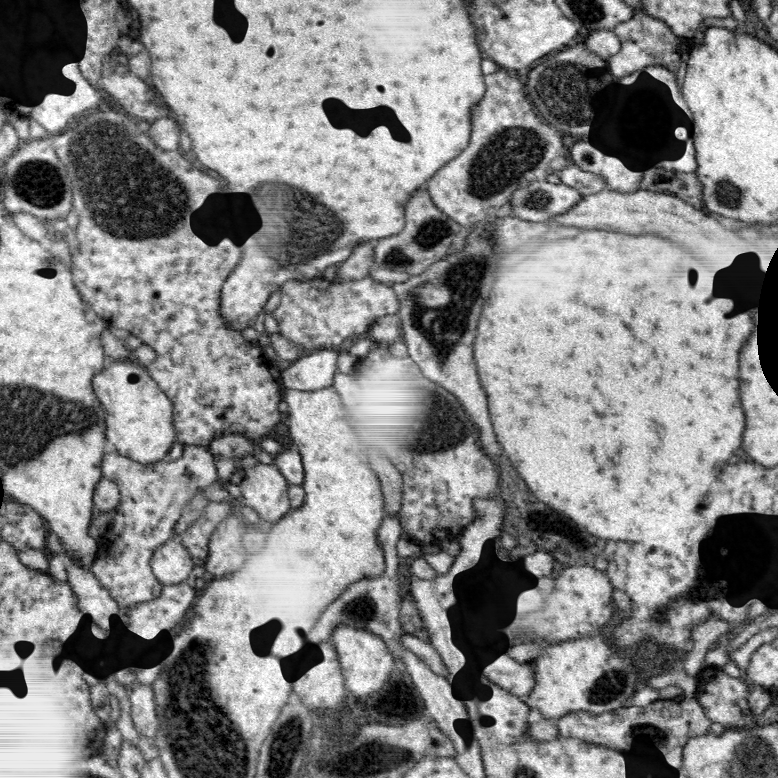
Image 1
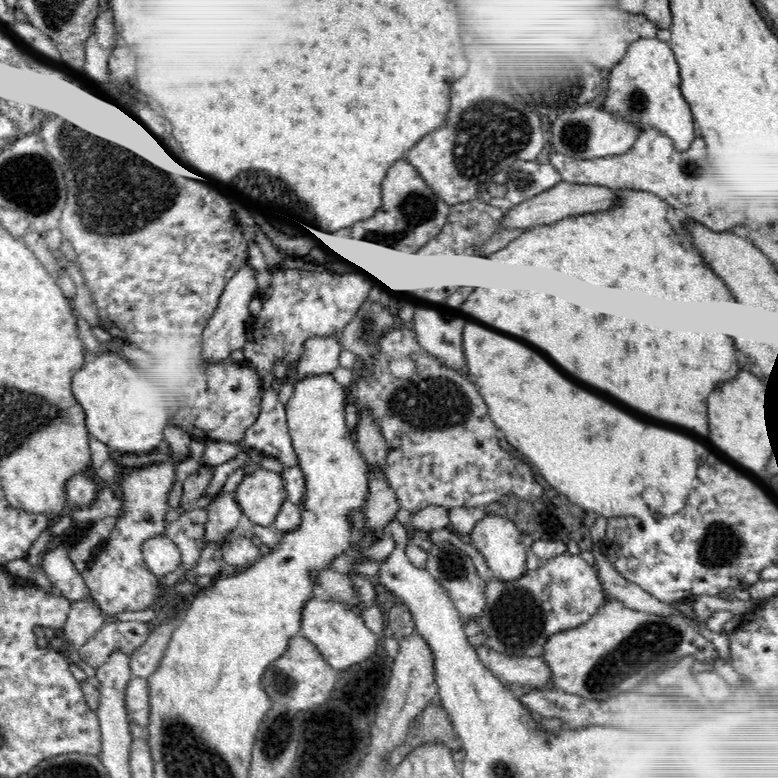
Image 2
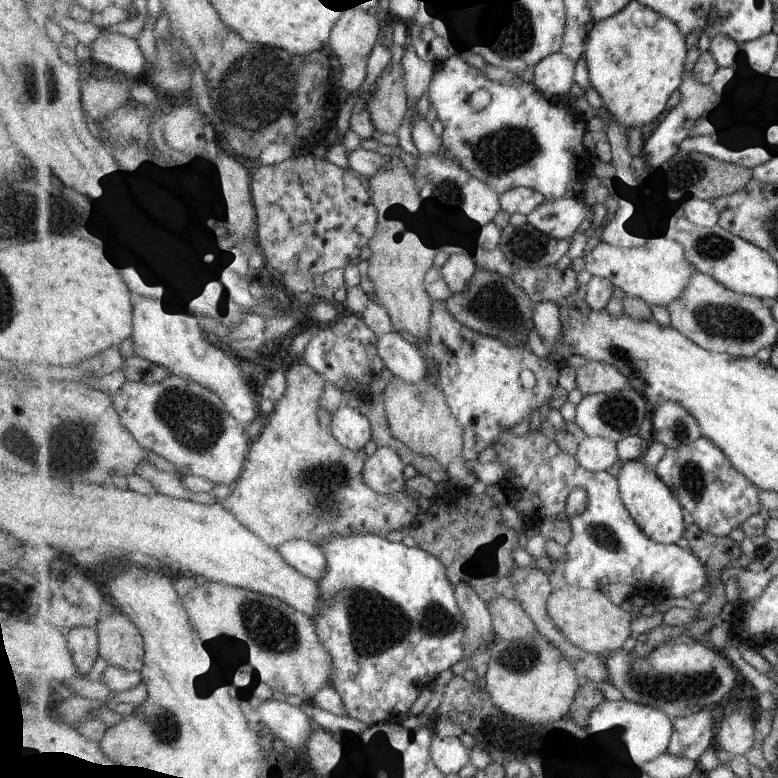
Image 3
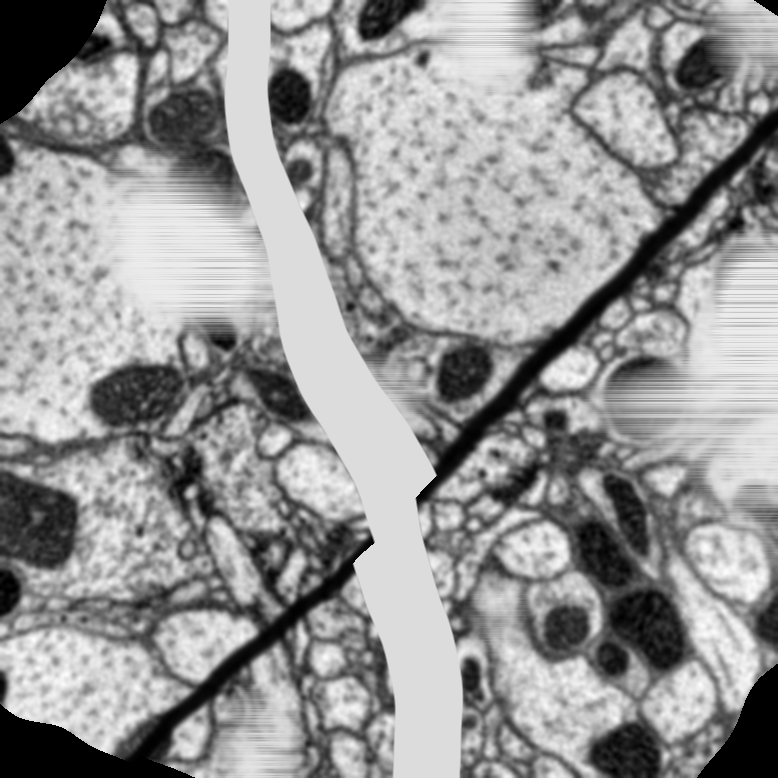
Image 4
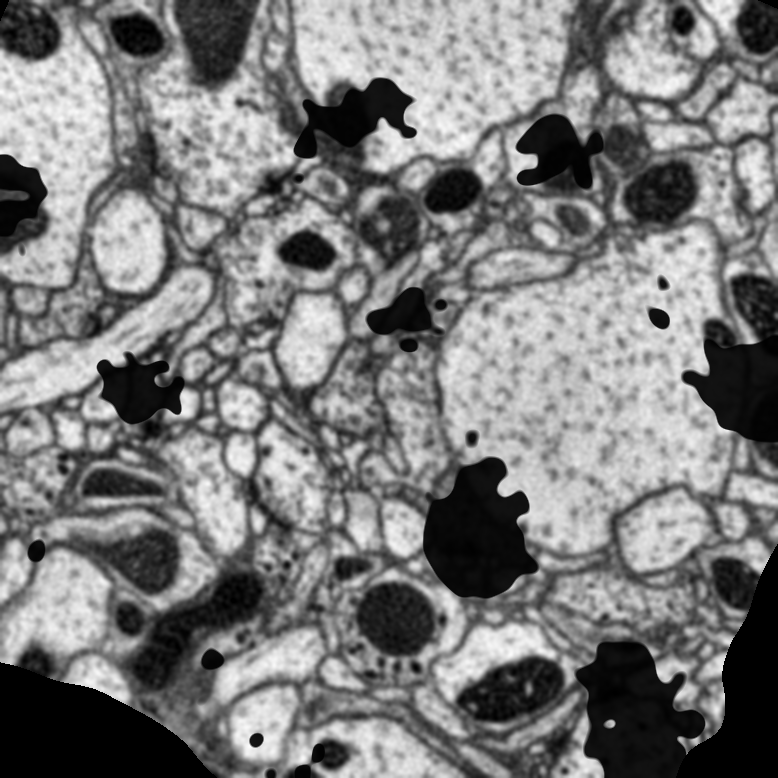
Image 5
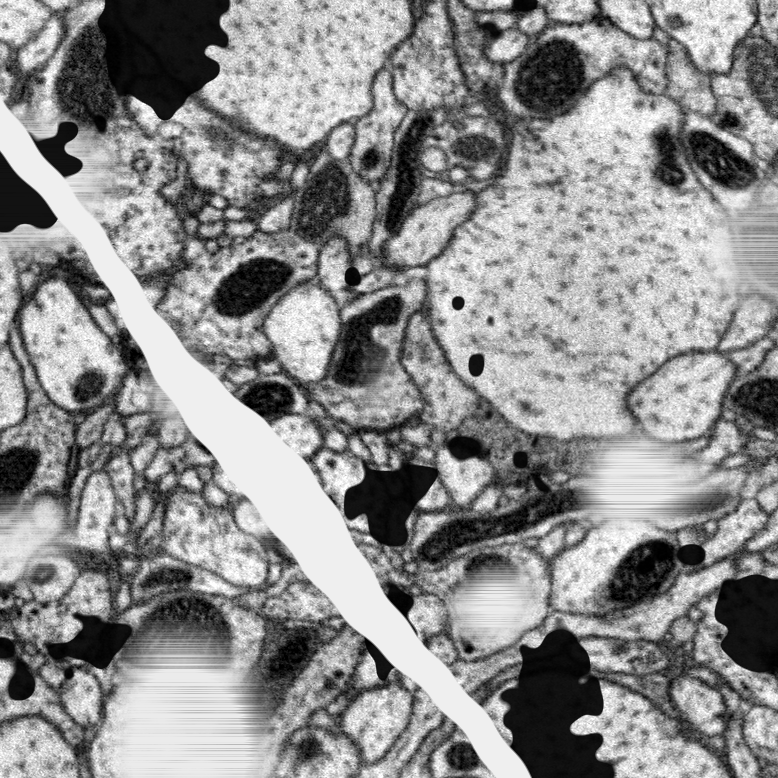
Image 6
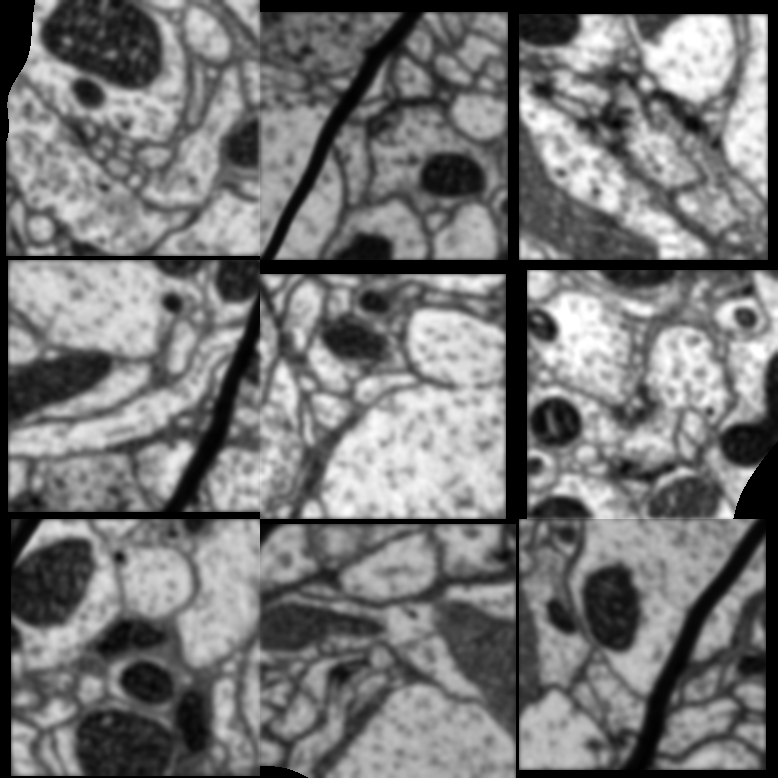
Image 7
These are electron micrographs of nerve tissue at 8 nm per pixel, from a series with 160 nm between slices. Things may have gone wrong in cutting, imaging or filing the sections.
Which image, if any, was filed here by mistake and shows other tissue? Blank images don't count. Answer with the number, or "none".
3

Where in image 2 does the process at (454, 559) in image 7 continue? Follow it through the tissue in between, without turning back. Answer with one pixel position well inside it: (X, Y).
(206, 700)

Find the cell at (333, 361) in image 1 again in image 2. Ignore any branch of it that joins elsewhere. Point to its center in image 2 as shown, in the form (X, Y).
(320, 356)

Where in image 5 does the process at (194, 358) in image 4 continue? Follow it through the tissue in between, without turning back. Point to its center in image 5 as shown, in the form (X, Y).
(412, 181)

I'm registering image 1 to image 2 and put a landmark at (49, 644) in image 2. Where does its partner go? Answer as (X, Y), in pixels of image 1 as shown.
(50, 636)

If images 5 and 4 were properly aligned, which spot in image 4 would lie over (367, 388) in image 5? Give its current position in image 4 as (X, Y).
(437, 418)

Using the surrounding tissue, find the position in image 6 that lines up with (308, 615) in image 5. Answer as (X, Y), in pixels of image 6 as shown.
(420, 617)

